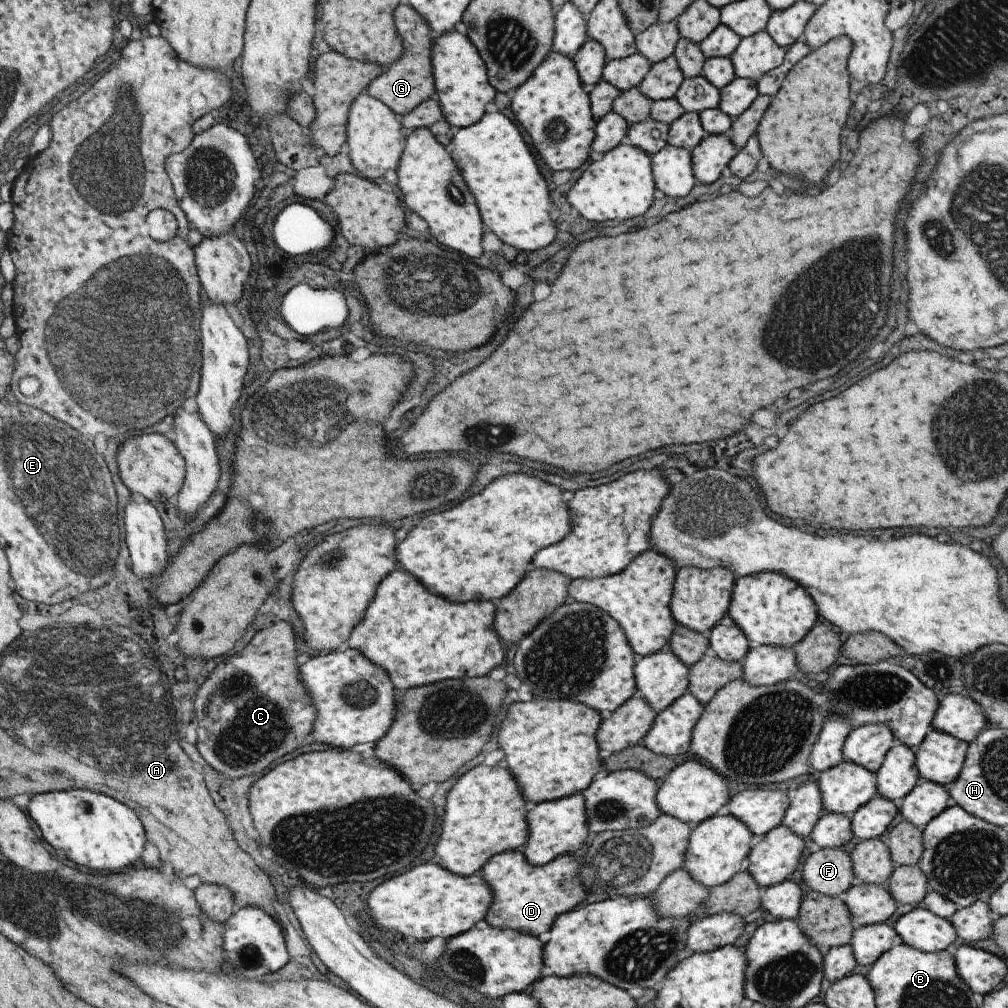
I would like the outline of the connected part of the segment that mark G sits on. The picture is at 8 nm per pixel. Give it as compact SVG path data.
M399 4L393 10L393 28L397 36L401 38L401 56L389 65L377 78L373 78L364 89L369 96L385 104L393 114L399 117L411 112L417 104L425 99L433 97L433 77L431 76L431 58L429 58L429 46L433 39L430 38L429 26L424 20L405 4Z

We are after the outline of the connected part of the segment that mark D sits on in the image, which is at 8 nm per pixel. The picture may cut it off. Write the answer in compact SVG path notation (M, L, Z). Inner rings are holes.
M518 849L493 855L485 861L480 872L482 879L485 879L486 883L489 883L492 888L492 902L483 920L493 928L511 929L543 938L557 916L570 911L577 905L581 905L587 898L587 890L584 889L578 877L580 871L580 862L578 860L579 856L559 855L543 865L530 865L526 861L523 851Z

